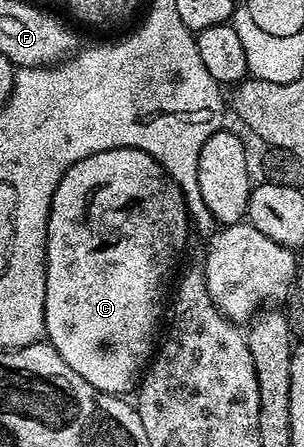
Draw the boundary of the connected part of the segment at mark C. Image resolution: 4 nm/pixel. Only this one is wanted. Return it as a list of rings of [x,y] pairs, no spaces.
[[[136,147],[109,149],[101,153],[93,153],[77,165],[73,165],[61,177],[61,185],[57,185],[57,193],[53,193],[53,205],[49,209],[49,225],[47,226],[47,288],[45,289],[45,329],[46,342],[52,343],[61,353],[61,357],[73,369],[73,373],[81,373],[89,385],[98,391],[110,395],[126,396],[126,391],[134,392],[137,380],[144,374],[156,346],[155,330],[159,327],[159,318],[164,318],[163,294],[167,291],[167,282],[171,279],[171,270],[187,243],[187,207],[183,204],[184,188],[177,186],[167,171],[153,156]]]

